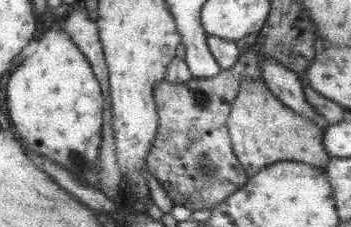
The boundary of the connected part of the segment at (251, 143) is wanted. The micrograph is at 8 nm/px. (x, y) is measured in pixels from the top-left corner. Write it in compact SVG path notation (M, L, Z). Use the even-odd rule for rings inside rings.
M240 80L238 85L240 88L230 104L226 126L232 150L246 176L251 177L260 168L284 160L302 162L318 170L327 166L330 156L324 151L320 126L312 124L276 100L262 81Z

